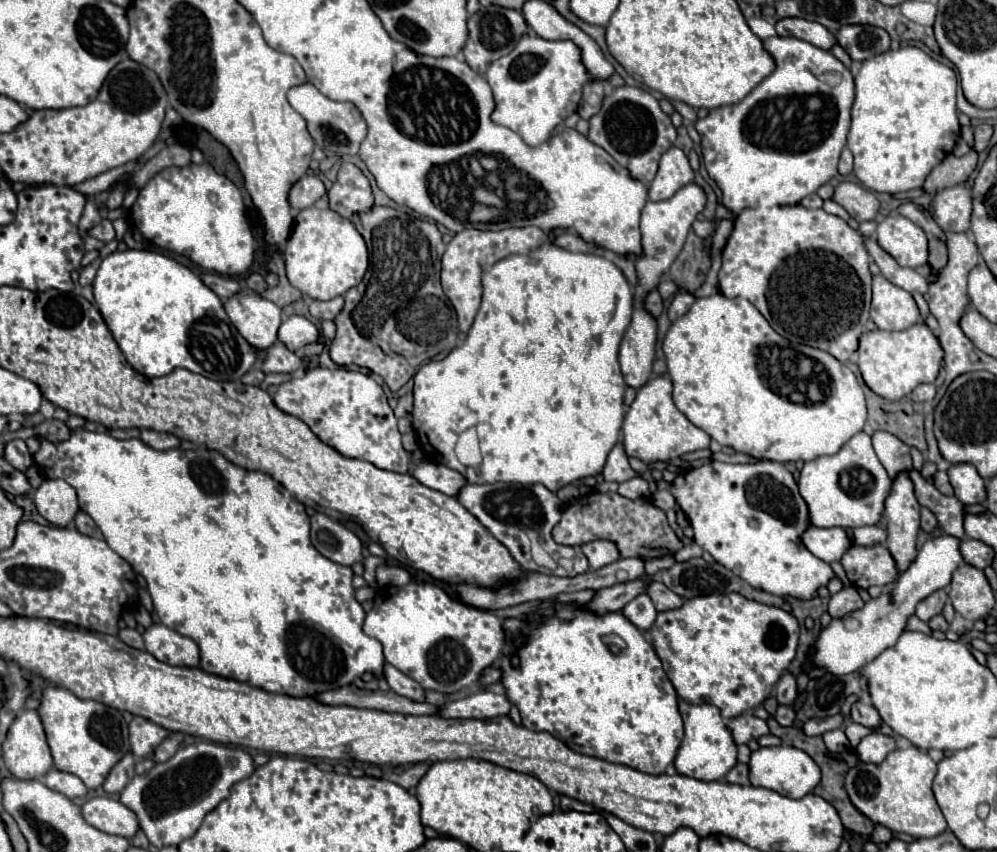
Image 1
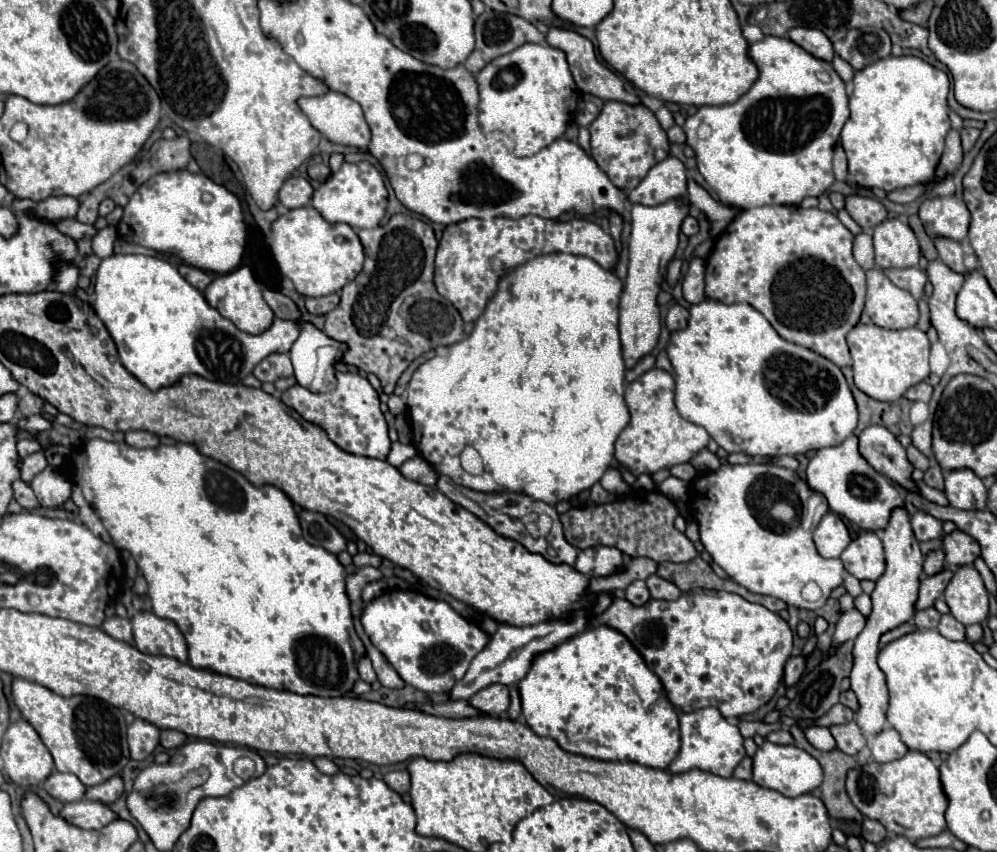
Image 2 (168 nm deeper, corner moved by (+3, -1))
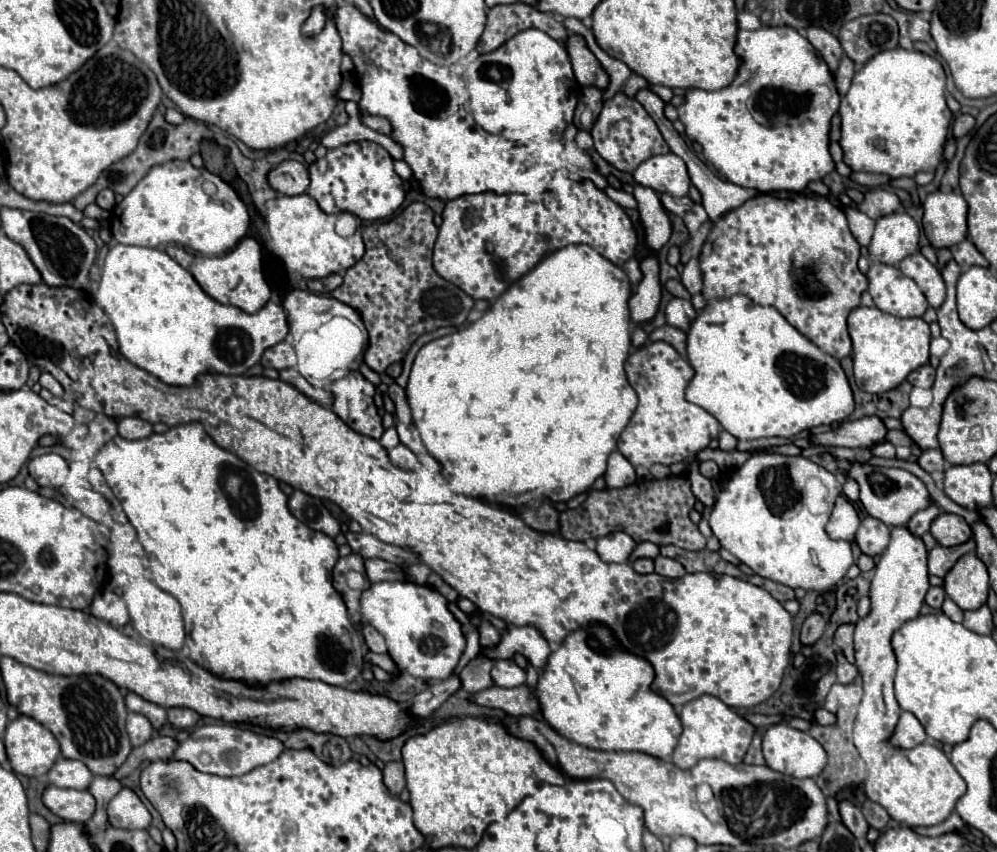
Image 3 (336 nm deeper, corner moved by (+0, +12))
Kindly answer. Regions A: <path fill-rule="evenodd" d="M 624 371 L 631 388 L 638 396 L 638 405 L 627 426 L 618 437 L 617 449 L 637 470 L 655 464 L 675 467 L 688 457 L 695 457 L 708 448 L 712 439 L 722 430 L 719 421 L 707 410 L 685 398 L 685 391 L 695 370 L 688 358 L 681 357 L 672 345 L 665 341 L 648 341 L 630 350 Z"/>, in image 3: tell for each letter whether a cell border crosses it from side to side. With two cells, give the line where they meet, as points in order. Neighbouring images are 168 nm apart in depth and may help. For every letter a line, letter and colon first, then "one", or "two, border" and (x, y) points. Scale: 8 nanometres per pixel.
A: one

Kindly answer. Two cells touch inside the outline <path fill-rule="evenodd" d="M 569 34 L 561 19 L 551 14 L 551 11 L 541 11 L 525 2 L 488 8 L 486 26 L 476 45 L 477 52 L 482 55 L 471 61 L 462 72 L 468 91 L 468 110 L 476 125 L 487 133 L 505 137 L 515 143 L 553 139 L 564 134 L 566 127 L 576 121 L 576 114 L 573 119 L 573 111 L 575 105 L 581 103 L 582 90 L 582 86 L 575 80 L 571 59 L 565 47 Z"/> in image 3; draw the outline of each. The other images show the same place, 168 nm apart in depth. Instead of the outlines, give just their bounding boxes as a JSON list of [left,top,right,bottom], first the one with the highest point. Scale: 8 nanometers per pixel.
[[476,2,569,54],[462,29,582,143]]

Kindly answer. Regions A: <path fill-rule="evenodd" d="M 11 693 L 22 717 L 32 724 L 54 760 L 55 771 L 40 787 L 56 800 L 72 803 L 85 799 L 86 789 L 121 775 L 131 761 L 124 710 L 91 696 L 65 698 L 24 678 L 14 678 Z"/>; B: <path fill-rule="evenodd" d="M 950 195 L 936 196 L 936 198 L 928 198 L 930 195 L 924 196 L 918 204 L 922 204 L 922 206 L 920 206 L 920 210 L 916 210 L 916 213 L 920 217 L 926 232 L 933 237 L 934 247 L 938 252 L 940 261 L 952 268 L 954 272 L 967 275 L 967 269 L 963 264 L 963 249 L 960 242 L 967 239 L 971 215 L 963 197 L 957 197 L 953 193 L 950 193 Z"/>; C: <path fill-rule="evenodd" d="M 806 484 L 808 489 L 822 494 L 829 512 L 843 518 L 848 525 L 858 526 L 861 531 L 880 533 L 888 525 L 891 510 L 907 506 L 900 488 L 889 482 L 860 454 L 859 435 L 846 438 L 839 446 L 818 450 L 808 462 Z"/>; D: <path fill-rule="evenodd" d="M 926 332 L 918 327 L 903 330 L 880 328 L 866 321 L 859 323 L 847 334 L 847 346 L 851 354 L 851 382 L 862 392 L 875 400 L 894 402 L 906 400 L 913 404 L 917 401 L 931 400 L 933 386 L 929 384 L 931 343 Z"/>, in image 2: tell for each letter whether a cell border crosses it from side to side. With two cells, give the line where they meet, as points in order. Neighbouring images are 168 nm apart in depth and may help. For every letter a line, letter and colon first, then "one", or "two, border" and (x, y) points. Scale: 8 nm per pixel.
A: two, border (55, 771), (73, 773), (87, 788)
B: two, border (932, 236), (942, 235), (959, 242)
C: one
D: two, border (926, 381), (920, 381), (912, 385), (903, 394), (904, 398)

